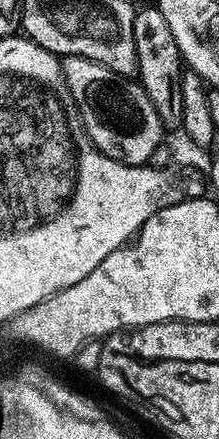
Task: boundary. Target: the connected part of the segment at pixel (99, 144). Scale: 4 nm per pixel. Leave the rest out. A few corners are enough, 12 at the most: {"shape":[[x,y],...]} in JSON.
{"shape":[[88,58],[61,65],[105,156],[150,163],[165,127],[142,85]]}

